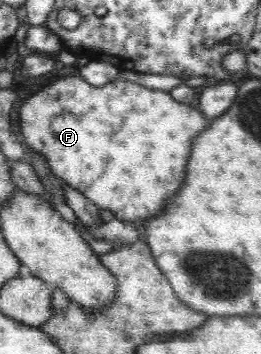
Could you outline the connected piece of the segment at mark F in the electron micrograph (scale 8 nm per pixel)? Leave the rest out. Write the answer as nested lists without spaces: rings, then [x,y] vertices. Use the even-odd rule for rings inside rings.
[[[69,76],[69,78],[61,78],[61,80],[41,88],[41,90],[37,90],[30,97],[19,108],[20,126],[23,135],[23,141],[20,142],[23,142],[26,150],[32,149],[33,152],[43,155],[51,168],[51,173],[61,180],[62,184],[69,184],[69,187],[77,189],[83,195],[89,194],[89,200],[95,202],[100,209],[109,209],[114,214],[115,219],[127,220],[127,222],[149,220],[149,218],[163,212],[165,204],[171,202],[171,198],[177,194],[177,190],[181,188],[181,184],[185,180],[185,168],[187,168],[187,160],[191,156],[193,138],[199,134],[199,130],[203,132],[211,124],[211,120],[207,120],[203,114],[199,114],[199,110],[195,110],[189,103],[181,104],[174,100],[170,91],[145,88],[122,78],[109,82],[105,86],[95,86],[93,88],[93,85],[89,84],[83,77]]]

